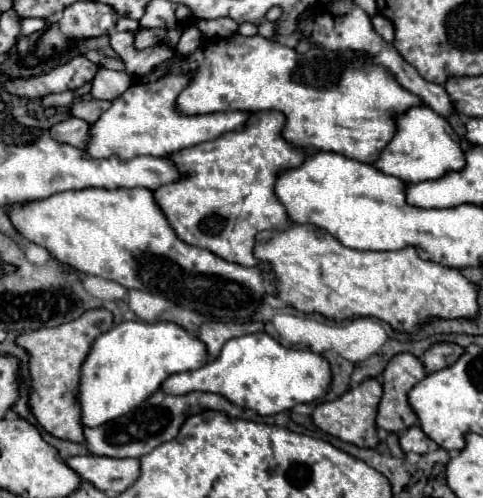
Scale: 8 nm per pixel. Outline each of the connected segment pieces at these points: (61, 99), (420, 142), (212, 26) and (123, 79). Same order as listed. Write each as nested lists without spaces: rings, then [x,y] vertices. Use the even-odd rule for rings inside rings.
[[[65,92],[65,94],[51,94],[49,98],[43,98],[41,100],[41,106],[43,108],[49,108],[49,106],[69,106],[69,104],[73,104],[73,92]]]
[[[413,106],[403,116],[397,116],[397,132],[393,142],[381,152],[375,168],[383,174],[401,178],[407,184],[417,184],[425,180],[441,180],[451,172],[465,166],[465,152],[461,148],[459,136],[453,132],[451,124],[433,112],[429,106]]]
[[[217,18],[217,20],[197,20],[195,26],[203,30],[207,36],[217,36],[217,38],[229,38],[237,32],[239,24],[233,22],[231,18]]]
[[[99,68],[99,72],[93,78],[91,96],[99,100],[115,100],[131,86],[131,82],[133,80],[125,72],[113,72],[107,68]]]

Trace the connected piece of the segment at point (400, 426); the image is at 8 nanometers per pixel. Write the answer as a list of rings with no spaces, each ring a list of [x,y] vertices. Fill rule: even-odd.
[[[397,354],[383,372],[383,398],[377,412],[377,426],[401,432],[417,424],[417,414],[407,406],[409,390],[427,376],[423,362],[413,354]]]

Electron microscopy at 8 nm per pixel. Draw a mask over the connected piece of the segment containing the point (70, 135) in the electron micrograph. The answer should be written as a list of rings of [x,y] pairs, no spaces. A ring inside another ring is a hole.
[[[69,118],[65,122],[55,124],[53,130],[53,138],[57,138],[59,142],[69,142],[71,146],[77,148],[85,148],[89,142],[89,122],[81,120],[81,118]]]

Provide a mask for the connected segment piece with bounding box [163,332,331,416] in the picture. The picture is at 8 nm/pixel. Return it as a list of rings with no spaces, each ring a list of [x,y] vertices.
[[[265,332],[247,334],[229,340],[221,356],[199,370],[173,374],[163,382],[167,394],[189,394],[195,390],[215,392],[229,398],[241,408],[259,412],[261,416],[277,414],[301,402],[323,398],[331,386],[331,364],[309,348],[291,348],[273,340]]]

